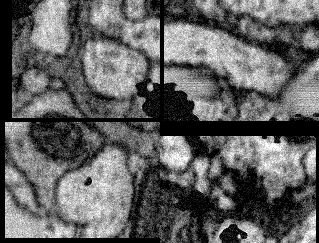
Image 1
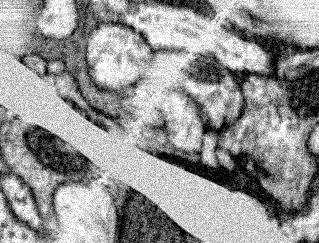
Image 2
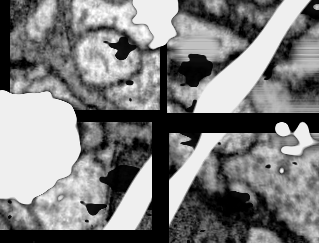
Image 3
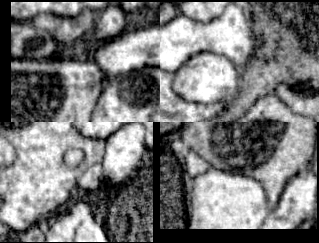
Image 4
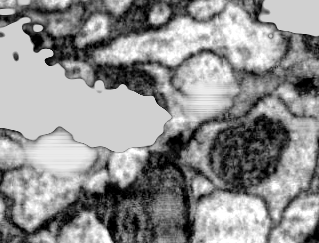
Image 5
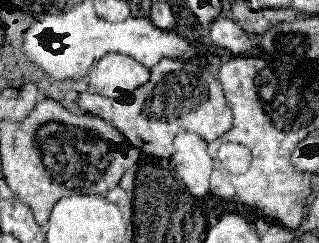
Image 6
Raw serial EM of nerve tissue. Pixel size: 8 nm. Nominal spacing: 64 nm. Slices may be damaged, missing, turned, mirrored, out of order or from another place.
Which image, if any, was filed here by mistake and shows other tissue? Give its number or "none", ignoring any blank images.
none

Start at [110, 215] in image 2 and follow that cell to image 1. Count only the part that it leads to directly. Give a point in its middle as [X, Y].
[98, 195]

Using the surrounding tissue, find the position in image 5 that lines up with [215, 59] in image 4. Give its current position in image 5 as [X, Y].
[216, 57]

